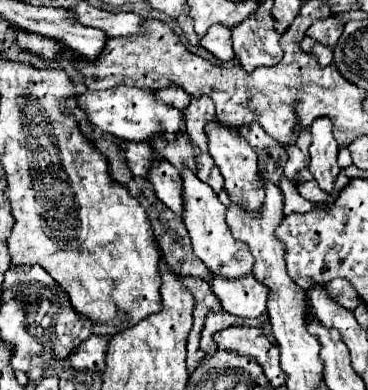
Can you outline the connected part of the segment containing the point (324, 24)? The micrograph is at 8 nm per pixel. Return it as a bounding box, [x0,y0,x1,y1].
[307,16,345,46]

